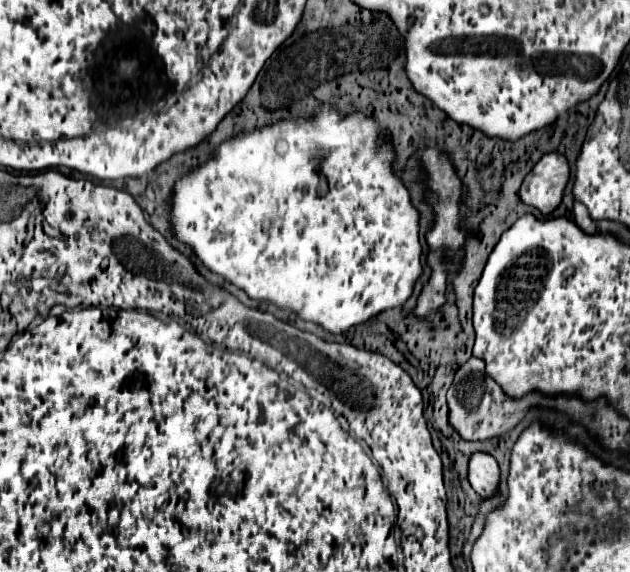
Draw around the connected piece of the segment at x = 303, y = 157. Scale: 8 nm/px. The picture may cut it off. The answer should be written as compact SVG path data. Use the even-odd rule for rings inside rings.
M323 104L321 112L313 120L303 118L289 118L283 122L277 122L273 126L259 128L249 134L239 134L231 138L229 142L223 142L219 146L217 156L191 170L187 176L183 176L173 190L171 198L171 222L177 232L177 238L191 244L195 248L195 254L199 260L215 274L221 274L229 278L235 286L243 288L251 298L255 300L269 300L277 304L279 308L287 308L297 312L303 320L317 322L325 330L339 334L349 330L355 324L361 324L369 320L371 316L401 306L413 292L415 280L421 276L421 244L419 244L419 212L413 208L407 188L401 184L399 178L391 172L391 160L395 156L395 150L391 142L383 144L381 150L377 150L377 122L373 118L367 118L363 114L353 116L341 116L333 110L331 104Z

